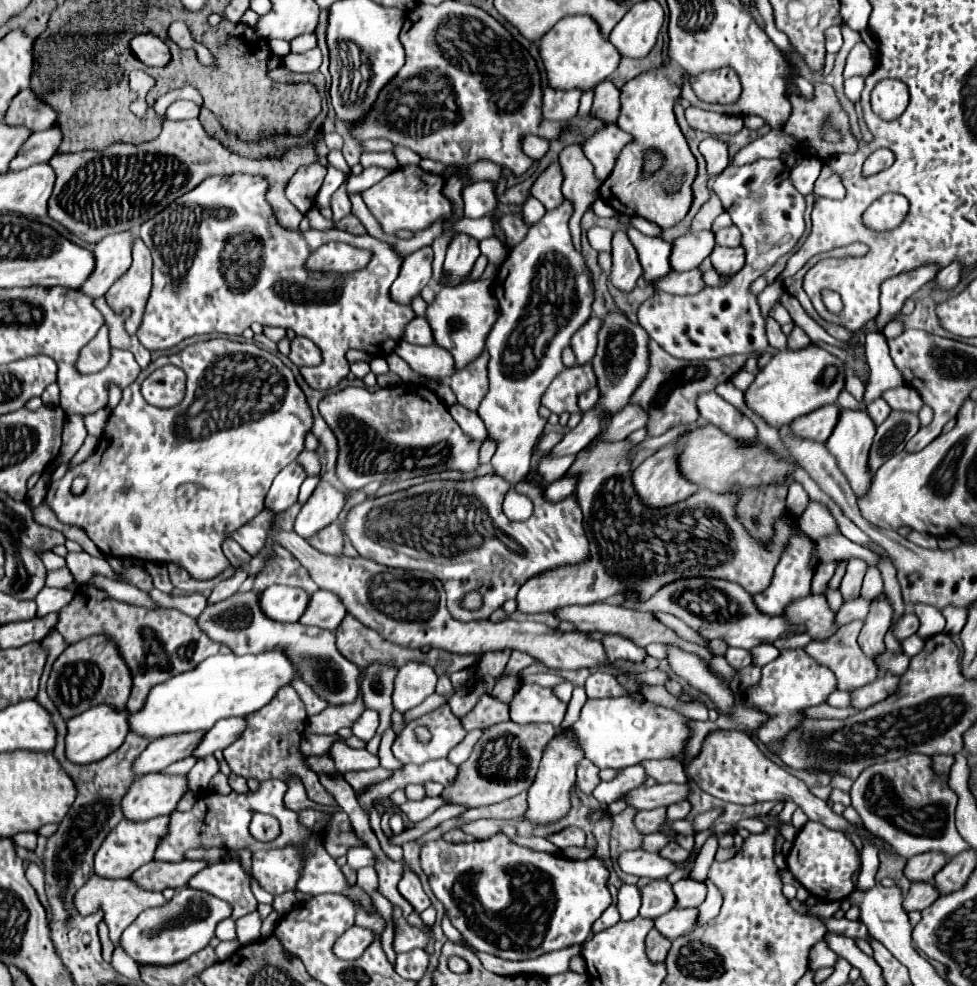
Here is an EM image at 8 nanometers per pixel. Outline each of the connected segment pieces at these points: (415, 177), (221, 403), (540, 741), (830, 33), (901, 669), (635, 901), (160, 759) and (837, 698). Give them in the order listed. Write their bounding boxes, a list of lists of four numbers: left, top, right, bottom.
[[364,166,452,234],[46,338,312,580],[440,722,556,808],[826,26,842,54],[876,650,910,676],[618,884,640,922],[132,732,204,776],[828,690,852,708]]

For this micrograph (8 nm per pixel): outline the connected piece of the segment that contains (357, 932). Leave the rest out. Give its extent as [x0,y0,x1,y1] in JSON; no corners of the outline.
[334,928,374,960]

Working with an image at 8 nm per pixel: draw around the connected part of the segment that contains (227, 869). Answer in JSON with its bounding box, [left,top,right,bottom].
[188,862,258,920]

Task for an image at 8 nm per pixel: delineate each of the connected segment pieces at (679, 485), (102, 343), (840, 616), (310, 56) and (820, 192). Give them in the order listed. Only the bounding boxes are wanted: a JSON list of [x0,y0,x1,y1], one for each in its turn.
[[632,444,698,506],[78,326,110,374],[835,597,870,626],[282,48,322,72],[814,166,846,198]]

